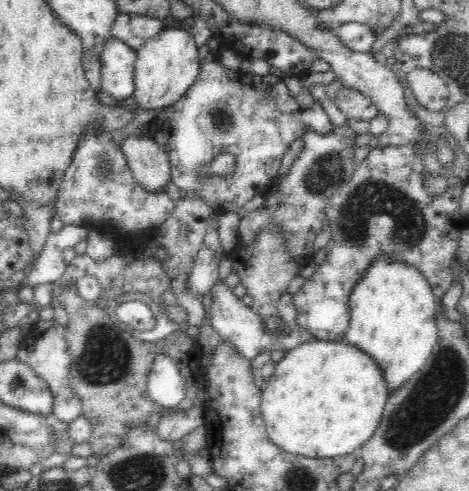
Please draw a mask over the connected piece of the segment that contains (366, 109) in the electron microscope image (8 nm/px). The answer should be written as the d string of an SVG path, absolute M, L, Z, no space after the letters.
M343 86L333 101L347 119L370 121L379 113L371 98L354 88Z

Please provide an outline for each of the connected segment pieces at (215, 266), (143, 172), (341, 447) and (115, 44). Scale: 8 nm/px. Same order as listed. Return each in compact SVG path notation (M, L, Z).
M205 244L198 250L186 285L200 297L208 295L219 280L219 262L214 251Z
M144 132L123 138L121 149L134 181L150 193L166 194L171 166L164 147Z
M315 339L302 344L300 347L285 351L285 356L275 364L272 376L265 383L264 388L261 389L260 408L264 428L266 429L269 440L277 444L282 450L290 454L307 456L308 458L334 458L334 456L344 456L344 454L350 454L352 452L357 453L362 444L366 444L366 442L374 436L374 432L376 432L376 429L380 426L389 395L388 385L386 385L386 379L384 379L384 375L382 375L382 369L380 369L376 361L372 360L371 356L368 356L357 347L344 342Z
M109 38L101 52L101 90L124 100L134 94L135 49L117 38Z

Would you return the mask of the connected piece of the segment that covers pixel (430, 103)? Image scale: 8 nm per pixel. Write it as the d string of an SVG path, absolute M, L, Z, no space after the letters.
M416 68L406 74L406 81L417 103L432 112L448 106L448 85L434 70Z

